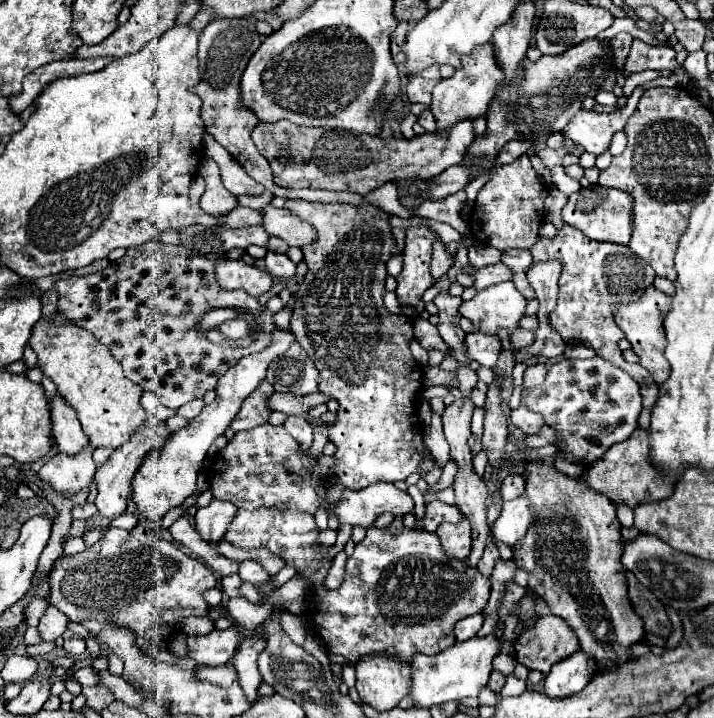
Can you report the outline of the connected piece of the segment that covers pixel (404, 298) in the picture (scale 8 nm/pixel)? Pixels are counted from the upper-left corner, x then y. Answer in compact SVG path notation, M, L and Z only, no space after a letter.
M409 228L403 270L397 276L397 300L401 306L417 306L427 288L433 286L433 278L429 274L431 250L437 234L429 228Z

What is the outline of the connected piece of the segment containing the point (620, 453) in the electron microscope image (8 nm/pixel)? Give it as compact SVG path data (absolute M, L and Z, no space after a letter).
M637 426L637 430L631 434L631 438L611 446L611 450L587 470L587 478L583 482L589 488L605 494L611 502L627 504L629 508L635 508L639 504L657 502L657 500L671 496L675 482L681 478L681 474L675 474L675 478L671 478L671 474L659 474L659 470L655 470L655 466L651 466L651 462L647 462L647 450L651 450L649 432L641 430Z

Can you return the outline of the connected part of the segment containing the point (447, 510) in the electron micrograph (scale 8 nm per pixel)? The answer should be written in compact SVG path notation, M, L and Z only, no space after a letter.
M433 500L427 504L427 512L423 518L423 530L435 532L441 522L461 522L461 520L463 520L463 512L457 510L457 506L449 506L445 502Z

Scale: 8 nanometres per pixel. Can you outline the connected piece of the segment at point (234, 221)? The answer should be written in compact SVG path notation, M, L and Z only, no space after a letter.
M237 206L235 210L231 210L231 214L225 216L223 226L227 226L227 228L245 228L245 226L253 226L253 224L263 224L263 218L259 218L259 212L251 210L251 208Z

